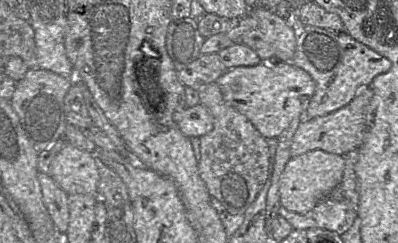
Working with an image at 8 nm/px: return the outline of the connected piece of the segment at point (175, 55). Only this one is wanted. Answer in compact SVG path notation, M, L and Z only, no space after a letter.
M183 18L172 20L166 33L166 50L176 71L184 69L200 56L205 38L198 31L198 20Z

